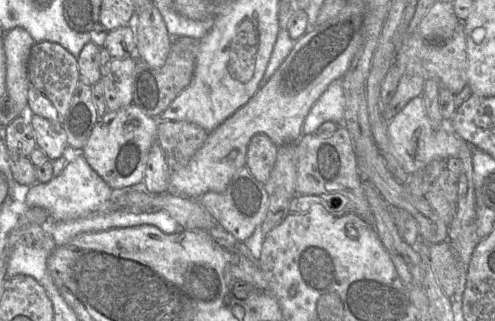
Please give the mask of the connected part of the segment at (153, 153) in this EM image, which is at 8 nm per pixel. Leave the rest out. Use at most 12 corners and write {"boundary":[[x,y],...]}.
{"boundary":[[159,143],[150,148],[144,189],[166,193],[171,172]]}

